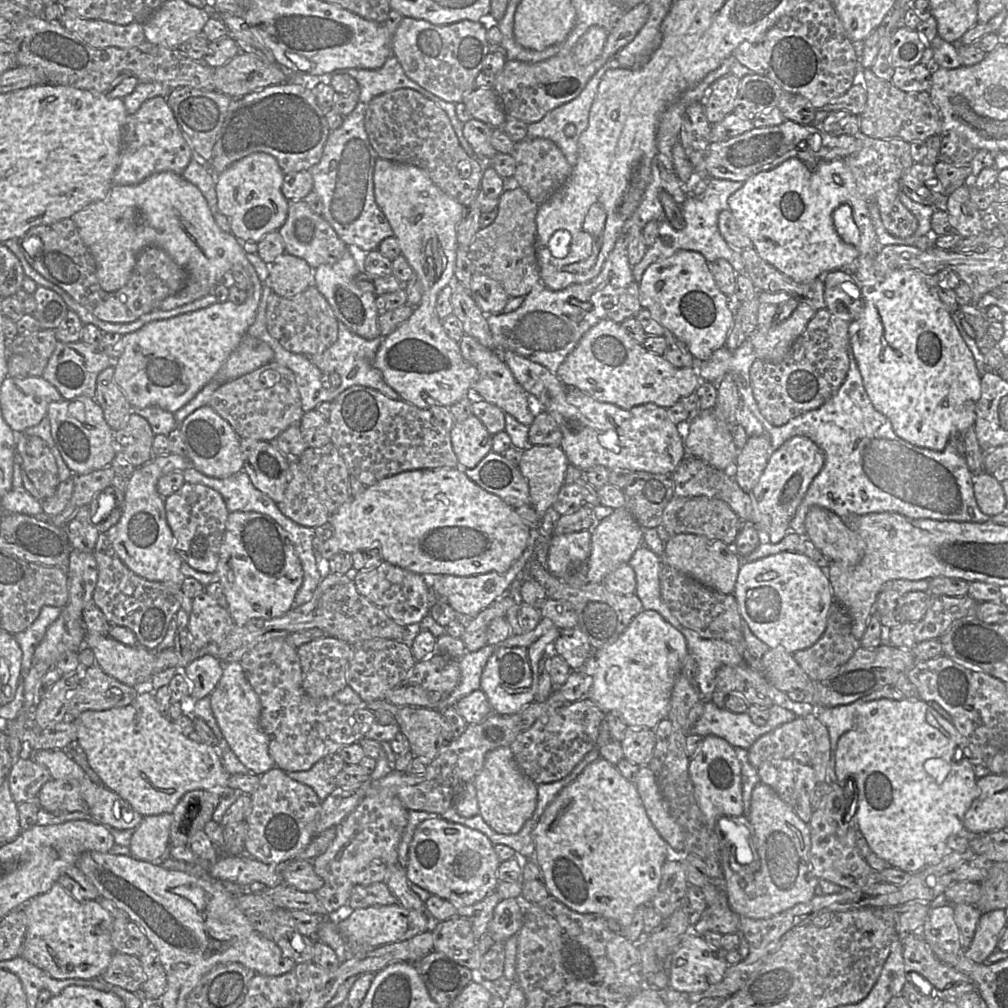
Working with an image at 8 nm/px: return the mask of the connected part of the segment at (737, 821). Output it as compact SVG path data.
M722 816L717 824L724 837L736 847L737 862L750 864L753 861L753 830L748 818Z

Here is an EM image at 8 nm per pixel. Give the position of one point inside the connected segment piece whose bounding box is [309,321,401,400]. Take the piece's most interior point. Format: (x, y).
(351, 356)

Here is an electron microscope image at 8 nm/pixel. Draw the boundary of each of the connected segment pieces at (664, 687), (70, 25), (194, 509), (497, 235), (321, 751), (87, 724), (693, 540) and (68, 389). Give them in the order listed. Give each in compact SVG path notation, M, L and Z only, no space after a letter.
M642 610L626 630L612 644L595 650L581 669L591 678L587 697L603 712L617 713L627 727L654 730L658 723L668 718L674 684L682 673L684 661L689 654L685 636L655 610Z
M64 9L62 25L94 48L131 48L146 41L143 24L119 25L104 20L86 19L72 9Z
M185 482L179 490L164 499L164 504L166 520L175 538L175 549L182 560L199 572L215 573L226 529L226 521L229 515L222 496L217 491L205 485Z
M521 187L505 190L498 201L495 220L476 233L468 247L468 257L473 264L473 273L497 281L510 298L525 297L540 282L536 255L536 215L539 206Z
M285 638L259 643L242 657L240 664L260 700L260 726L269 738L269 754L275 767L285 772L308 771L326 756L339 753L346 746L360 743L376 722L375 713L366 705L345 705L335 698L316 700L309 697L302 686L302 669L297 648L289 645Z
M150 681L149 687L140 689L136 699L127 706L104 711L87 710L73 719L77 730L76 745L85 753L89 766L107 788L126 800L143 817L172 814L183 795L192 790L207 790L221 797L227 794L230 774L224 769L218 750L185 736L171 719L160 713L153 691Z
M688 533L675 535L665 543L663 561L723 594L734 594L739 570L743 563L743 559L735 552L733 545Z
M82 340L73 343L58 341L42 377L50 382L65 400L71 400L77 396L95 399L97 376L113 363L114 360L110 356Z

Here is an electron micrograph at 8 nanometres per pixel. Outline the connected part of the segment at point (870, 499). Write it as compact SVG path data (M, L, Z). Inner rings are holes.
M746 339L734 351L724 345L710 359L700 362L701 381L715 384L716 388L726 374L731 375L741 401L771 436L772 453L795 436L807 436L824 451L824 466L798 506L790 530L806 536L805 519L813 506L829 509L844 520L869 513L896 512L911 519L988 521L992 516L984 514L978 507L973 475L965 457L949 443L944 450L934 451L899 438L889 419L871 403L850 343L847 350L849 369L837 393L819 408L797 416L782 426L774 426L767 421L753 395L750 369L757 356L751 339Z

